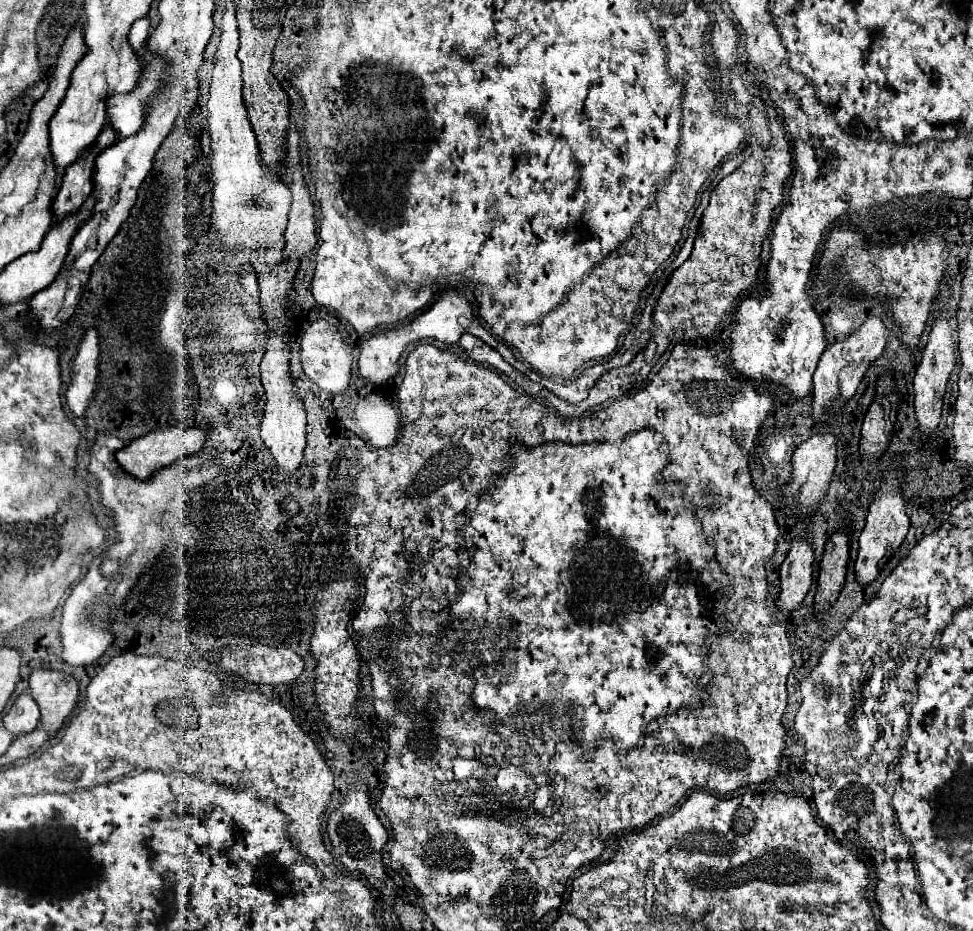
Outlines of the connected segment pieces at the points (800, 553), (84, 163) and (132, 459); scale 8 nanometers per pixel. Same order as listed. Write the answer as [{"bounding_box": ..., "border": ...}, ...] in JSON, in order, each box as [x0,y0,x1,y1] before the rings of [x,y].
[{"bounding_box":[776,538,814,612],"border":[[[794,538],[790,552],[780,568],[780,594],[776,608],[792,612],[802,606],[804,596],[812,584],[812,562],[814,552],[806,538]]]},{"bounding_box":[52,122,118,218],"border":[[[106,122],[102,132],[98,134],[98,138],[94,140],[94,144],[90,148],[86,148],[80,154],[80,158],[66,168],[58,196],[54,198],[54,204],[52,204],[56,218],[64,218],[68,214],[78,212],[78,208],[84,204],[84,200],[92,194],[92,188],[94,188],[92,176],[94,176],[96,156],[100,156],[100,152],[110,148],[116,140],[118,140],[116,130],[110,126],[110,122]]]},{"bounding_box":[116,426,206,480],"border":[[[168,426],[168,428],[152,430],[142,438],[136,438],[130,446],[122,448],[116,454],[116,460],[120,462],[120,466],[128,474],[136,476],[138,480],[146,480],[160,466],[168,466],[168,464],[176,462],[178,458],[192,456],[192,454],[200,452],[204,448],[204,442],[206,442],[206,426],[192,426],[189,428],[185,426]]]}]

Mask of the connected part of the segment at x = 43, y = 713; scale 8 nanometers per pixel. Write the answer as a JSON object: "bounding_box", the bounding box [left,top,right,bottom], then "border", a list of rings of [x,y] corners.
{"bounding_box":[30,670,78,736],"border":[[[34,670],[30,674],[30,690],[40,708],[40,726],[48,736],[54,736],[78,702],[76,680],[56,670]]]}

